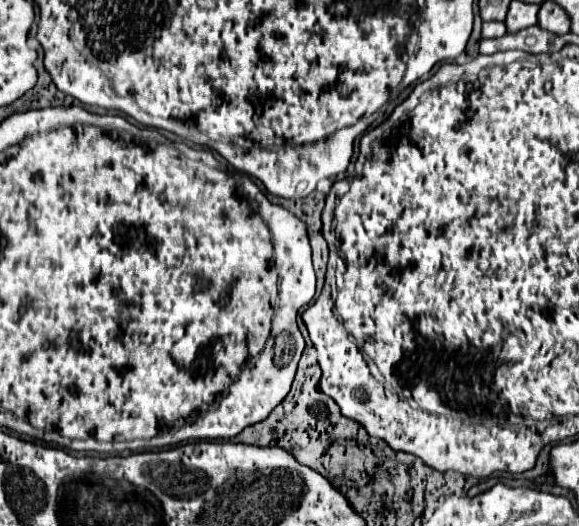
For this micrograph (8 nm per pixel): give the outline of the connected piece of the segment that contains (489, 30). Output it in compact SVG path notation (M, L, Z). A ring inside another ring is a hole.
M483 22L483 38L499 38L505 34L505 22Z

